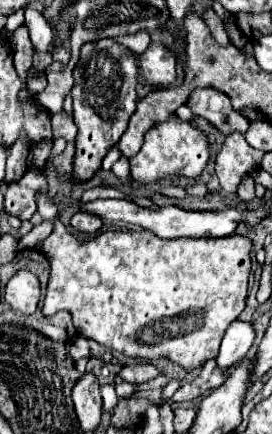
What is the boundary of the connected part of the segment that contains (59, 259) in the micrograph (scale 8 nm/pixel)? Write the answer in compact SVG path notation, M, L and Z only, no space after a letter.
M47 193L41 194L37 198L37 211L41 213L41 217L45 221L53 221L53 233L41 243L41 251L45 253L45 257L49 259L51 265L51 277L47 283L47 295L43 299L43 315L51 317L61 309L71 311L73 315L73 325L77 329L77 333L85 339L93 339L99 345L119 351L125 357L139 357L139 359L169 359L173 363L177 363L179 367L193 371L197 367L203 367L207 359L213 359L219 353L219 343L221 343L221 335L223 331L229 327L229 323L233 323L241 311L245 309L245 299L247 299L247 279L249 279L249 271L251 271L251 247L253 241L249 237L243 235L231 235L231 237L221 237L221 239L211 239L211 237L203 237L203 239L159 239L157 235L149 233L149 231L105 231L89 241L79 241L77 237L71 235L63 223L59 223L57 217L57 205L51 201L51 197Z

